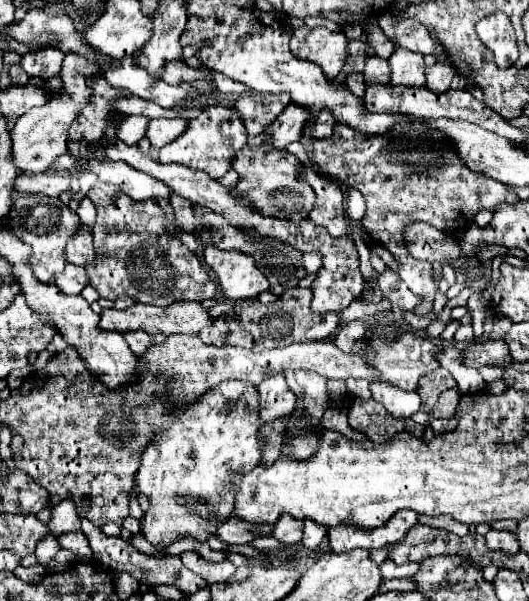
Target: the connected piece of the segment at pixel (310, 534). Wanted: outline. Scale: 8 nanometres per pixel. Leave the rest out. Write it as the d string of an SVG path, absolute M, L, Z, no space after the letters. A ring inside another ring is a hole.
M305 519L305 531L303 531L303 541L301 541L305 549L317 549L325 535L327 535L327 529L323 529L323 525L315 525L313 521Z

